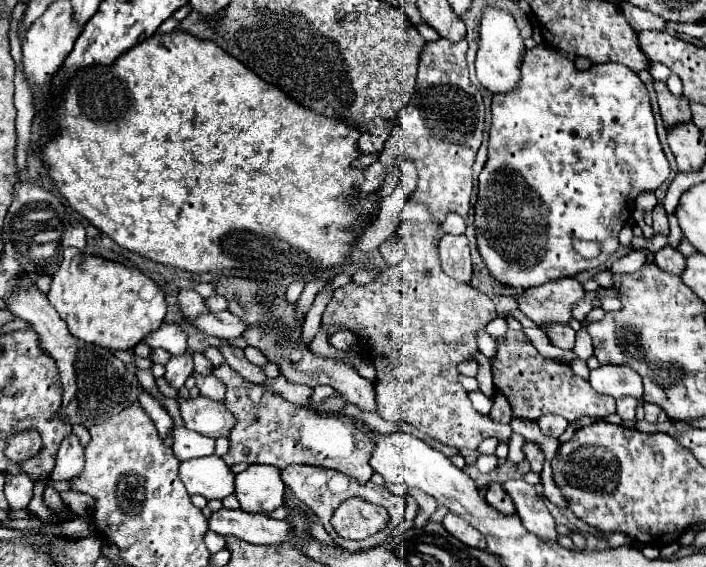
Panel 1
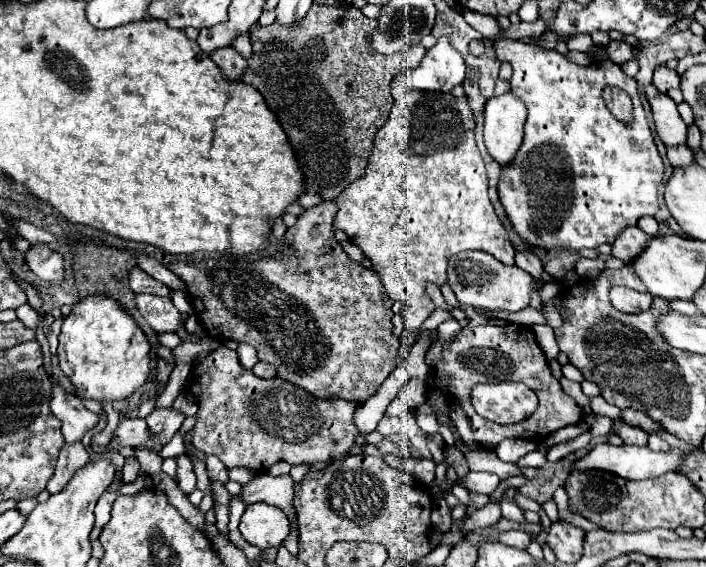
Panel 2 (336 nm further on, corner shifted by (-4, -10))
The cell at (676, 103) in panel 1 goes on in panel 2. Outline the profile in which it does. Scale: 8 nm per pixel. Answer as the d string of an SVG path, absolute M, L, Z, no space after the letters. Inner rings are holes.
M665 64L657 66L653 72L653 84L657 86L657 90L661 90L663 94L671 96L677 104L683 102L681 90L679 90L679 74L675 70L669 70Z

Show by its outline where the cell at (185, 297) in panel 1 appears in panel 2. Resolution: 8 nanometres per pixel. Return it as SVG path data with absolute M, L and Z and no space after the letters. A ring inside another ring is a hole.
M133 268L129 272L129 286L133 292L143 292L143 294L155 294L155 296L169 296L169 288L161 282L157 282L155 278L151 278L149 274L145 274L141 268Z

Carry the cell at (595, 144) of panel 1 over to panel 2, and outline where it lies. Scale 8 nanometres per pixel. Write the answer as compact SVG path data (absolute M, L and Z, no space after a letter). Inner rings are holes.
M493 40L493 48L495 48L495 54L497 54L497 60L499 62L509 62L511 68L513 68L513 78L511 78L511 92L523 100L525 108L527 108L527 122L525 122L525 138L523 138L523 144L513 160L511 166L503 168L503 174L501 174L501 180L499 180L499 198L507 210L507 216L515 228L515 232L529 244L529 246L535 246L535 248L551 248L555 244L563 246L563 248L569 248L569 250L577 250L577 248L597 248L601 244L611 244L615 240L615 236L623 230L623 228L629 228L629 226L637 226L637 220L641 216L655 216L655 212L659 210L659 202L657 202L657 186L659 182L663 180L663 162L661 162L661 156L657 152L657 146L653 142L653 136L651 136L651 130L649 130L649 124L647 124L647 118L645 118L645 112L643 112L643 106L641 106L641 100L639 100L639 94L637 94L637 82L629 76L625 76L621 72L621 68L617 64L613 64L611 60L605 60L601 64L587 64L587 66L579 66L579 64L573 64L569 62L565 56L557 54L555 50L541 50L537 46L531 46L527 42L521 42L521 40ZM605 86L617 86L621 90L625 90L631 100L633 100L633 120L629 124L625 122L619 122L605 106L603 98L601 98L601 92Z

